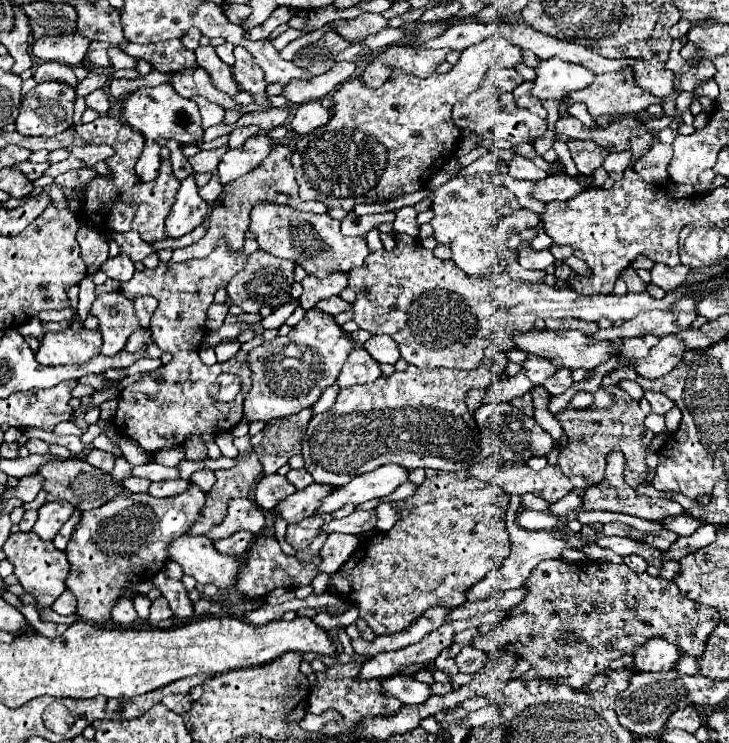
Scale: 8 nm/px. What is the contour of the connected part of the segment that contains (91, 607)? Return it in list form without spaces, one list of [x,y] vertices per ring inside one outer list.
[[[189,483],[187,493],[179,493],[179,497],[157,499],[149,493],[131,493],[125,489],[119,497],[107,501],[107,505],[83,511],[83,519],[65,549],[71,563],[67,589],[77,599],[77,615],[87,623],[107,623],[117,597],[135,595],[127,585],[147,581],[163,569],[167,545],[193,527],[203,505],[205,493]]]

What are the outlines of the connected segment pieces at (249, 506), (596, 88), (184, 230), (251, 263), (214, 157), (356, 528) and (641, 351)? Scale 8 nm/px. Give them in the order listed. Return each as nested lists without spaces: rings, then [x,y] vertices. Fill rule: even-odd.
[[[233,499],[227,507],[227,517],[207,533],[211,541],[231,537],[237,531],[249,531],[257,535],[265,527],[261,509],[251,499]]]
[[[625,67],[615,73],[605,73],[595,79],[593,85],[575,91],[569,95],[569,103],[587,103],[587,109],[593,117],[601,115],[637,115],[647,109],[651,103],[661,103],[663,99],[655,97],[649,91],[643,91],[635,83],[633,67]]]
[[[193,177],[183,179],[181,189],[177,193],[177,201],[171,207],[171,213],[167,215],[167,221],[165,221],[167,237],[179,239],[191,233],[197,225],[203,223],[207,211],[209,211],[209,205],[199,197],[195,179]]]
[[[257,249],[255,253],[249,255],[249,261],[245,263],[245,267],[241,269],[241,273],[237,273],[229,285],[227,285],[227,293],[229,293],[229,301],[233,305],[239,305],[245,313],[257,313],[263,305],[271,305],[273,309],[277,309],[279,305],[291,301],[291,285],[293,285],[293,269],[295,263],[287,261],[287,259],[279,259],[269,255],[263,249]]]
[[[219,147],[219,149],[213,149],[213,151],[199,151],[197,155],[189,157],[189,163],[191,163],[191,167],[193,167],[197,173],[215,171],[225,151],[227,151],[227,147]]]
[[[353,511],[351,515],[343,517],[343,519],[333,519],[329,523],[323,523],[321,531],[323,533],[351,533],[351,535],[357,535],[357,533],[367,533],[375,527],[375,511]]]
[[[653,335],[633,337],[633,339],[623,341],[623,349],[619,351],[619,355],[625,357],[625,359],[643,359],[643,357],[647,357],[649,349],[651,349],[653,345],[657,345],[657,343],[659,343],[659,339],[653,337]]]

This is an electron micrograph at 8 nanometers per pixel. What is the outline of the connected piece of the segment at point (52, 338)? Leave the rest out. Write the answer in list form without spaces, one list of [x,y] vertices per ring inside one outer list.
[[[57,331],[47,333],[41,341],[39,351],[35,353],[41,365],[75,365],[85,363],[95,357],[101,349],[99,331]]]

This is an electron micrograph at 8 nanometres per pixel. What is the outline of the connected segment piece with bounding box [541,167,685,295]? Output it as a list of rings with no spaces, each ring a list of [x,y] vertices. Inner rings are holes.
[[[629,167],[625,177],[611,189],[583,189],[583,193],[565,203],[547,203],[547,211],[541,217],[545,221],[545,233],[555,243],[569,245],[575,257],[583,259],[593,271],[590,280],[571,276],[569,286],[581,295],[609,295],[619,273],[629,267],[637,255],[645,255],[655,263],[665,263],[669,267],[679,265],[683,205],[685,199],[671,197],[663,185],[639,179],[633,167]]]

